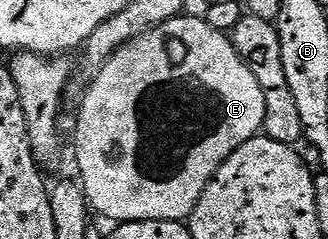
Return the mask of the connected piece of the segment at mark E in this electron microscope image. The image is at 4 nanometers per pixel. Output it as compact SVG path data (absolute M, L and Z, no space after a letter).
M180 16L161 24L148 34L142 34L128 46L123 46L104 64L101 72L94 75L91 87L79 110L79 120L75 124L75 162L79 165L78 181L92 211L112 218L112 223L125 222L182 222L186 223L191 213L197 208L205 188L213 181L215 174L233 152L240 150L246 142L260 137L265 120L265 92L261 92L261 84L257 84L257 76L249 72L249 68L235 51L235 45L222 30L215 30L203 18Z

